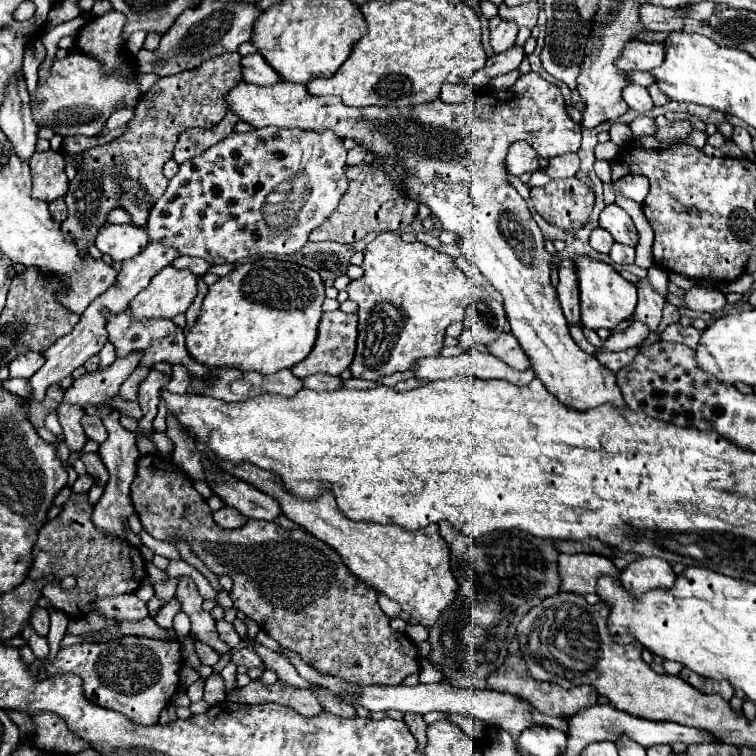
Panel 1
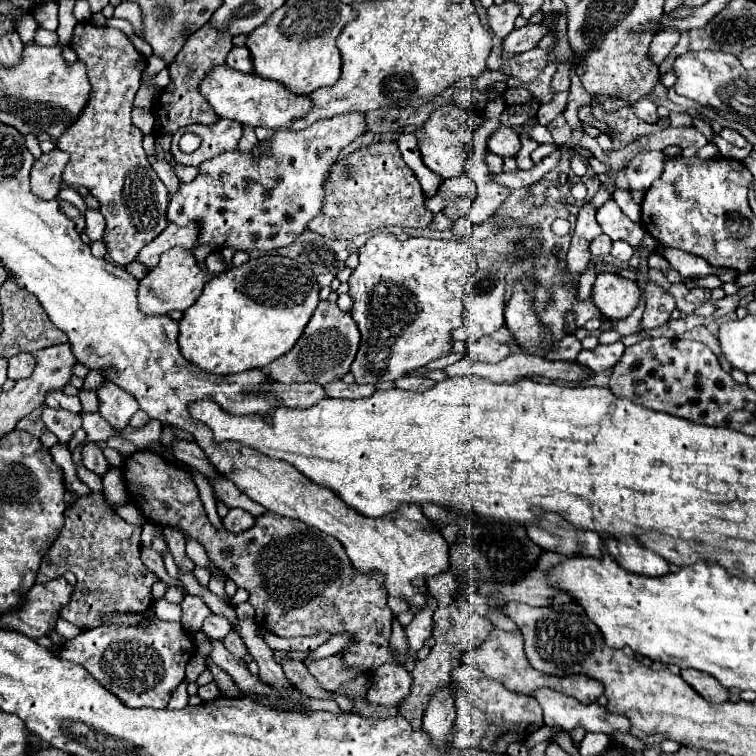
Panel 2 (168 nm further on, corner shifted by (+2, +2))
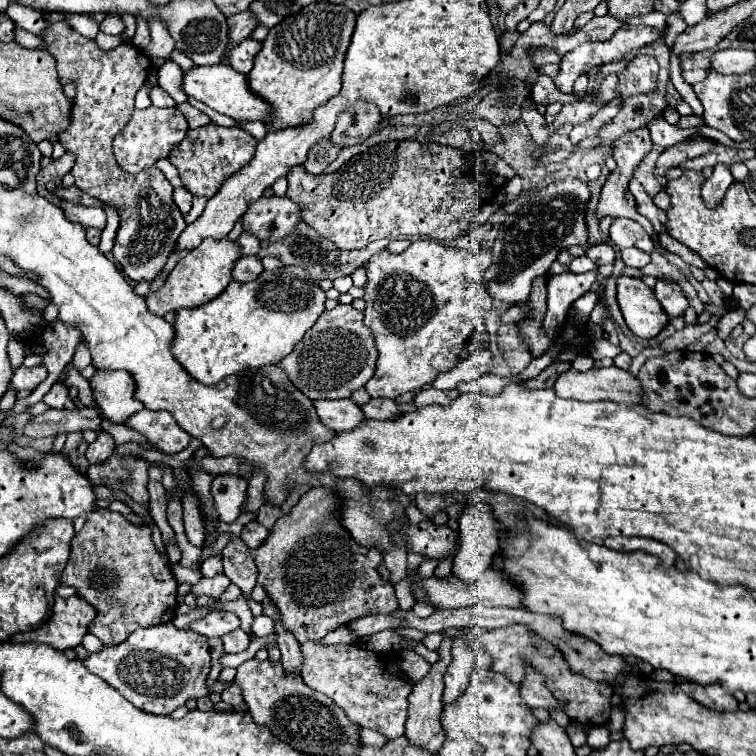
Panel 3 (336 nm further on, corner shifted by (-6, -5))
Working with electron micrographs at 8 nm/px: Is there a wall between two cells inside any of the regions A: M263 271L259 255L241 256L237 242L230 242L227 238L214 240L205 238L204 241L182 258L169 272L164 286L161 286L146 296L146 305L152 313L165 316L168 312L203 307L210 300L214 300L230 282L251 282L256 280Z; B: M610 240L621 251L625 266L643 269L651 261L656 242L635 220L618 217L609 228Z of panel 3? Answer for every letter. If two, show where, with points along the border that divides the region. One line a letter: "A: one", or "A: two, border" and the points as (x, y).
A: two, border (241, 256), (232, 264), (230, 270), (233, 280)
B: two, border (621, 251), (626, 247), (632, 246), (638, 247), (650, 254)

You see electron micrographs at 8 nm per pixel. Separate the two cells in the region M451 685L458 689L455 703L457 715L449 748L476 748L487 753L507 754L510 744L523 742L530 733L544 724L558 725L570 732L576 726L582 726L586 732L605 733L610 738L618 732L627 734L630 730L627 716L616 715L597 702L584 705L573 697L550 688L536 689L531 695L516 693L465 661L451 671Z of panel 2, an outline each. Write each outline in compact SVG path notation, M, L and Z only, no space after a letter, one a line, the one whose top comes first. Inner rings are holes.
M465 661L451 671L451 685L456 686L457 715L454 720L452 740L449 748L487 751L487 753L507 754L512 743L523 742L545 724L540 704L531 697L506 689L480 672L480 669Z
M550 688L536 689L531 697L540 704L547 726L558 725L570 732L576 726L582 726L586 732L605 733L610 738L618 732L629 733L630 722L627 716L616 715L597 702L584 705Z

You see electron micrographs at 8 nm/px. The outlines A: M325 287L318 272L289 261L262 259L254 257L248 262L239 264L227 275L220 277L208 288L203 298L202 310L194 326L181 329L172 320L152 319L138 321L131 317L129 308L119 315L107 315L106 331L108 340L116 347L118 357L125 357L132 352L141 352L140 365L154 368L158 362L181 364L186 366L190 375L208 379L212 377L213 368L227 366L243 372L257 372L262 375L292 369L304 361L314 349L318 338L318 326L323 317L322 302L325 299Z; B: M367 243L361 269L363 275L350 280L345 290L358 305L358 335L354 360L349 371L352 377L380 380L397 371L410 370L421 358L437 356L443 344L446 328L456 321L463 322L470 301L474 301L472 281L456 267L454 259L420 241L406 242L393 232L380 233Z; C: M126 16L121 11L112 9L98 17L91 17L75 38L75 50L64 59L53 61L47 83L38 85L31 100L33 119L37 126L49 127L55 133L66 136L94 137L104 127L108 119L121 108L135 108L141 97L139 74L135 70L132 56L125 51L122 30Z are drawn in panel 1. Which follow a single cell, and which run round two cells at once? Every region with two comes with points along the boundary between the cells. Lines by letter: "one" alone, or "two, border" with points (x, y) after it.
A: two, border (185, 330), (184, 344), (187, 352), (194, 359), (211, 369)
B: one
C: two, border (75, 49), (94, 57), (108, 71), (111, 69), (125, 70), (133, 67)

